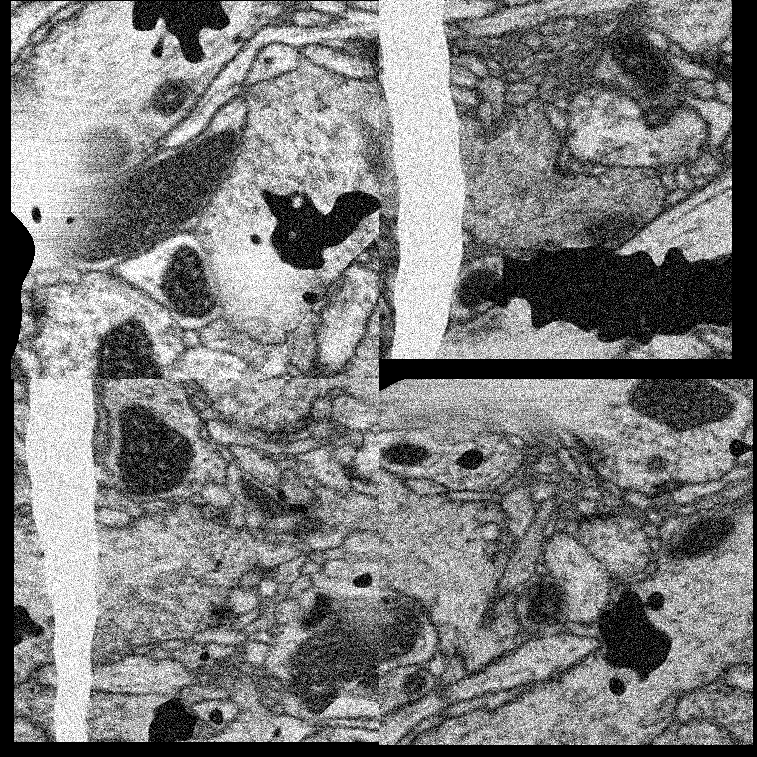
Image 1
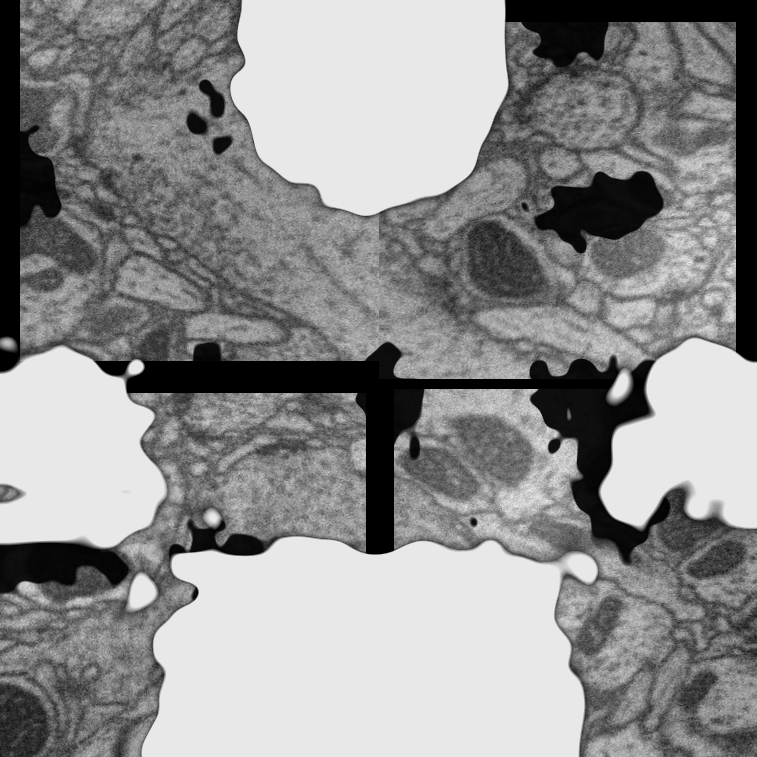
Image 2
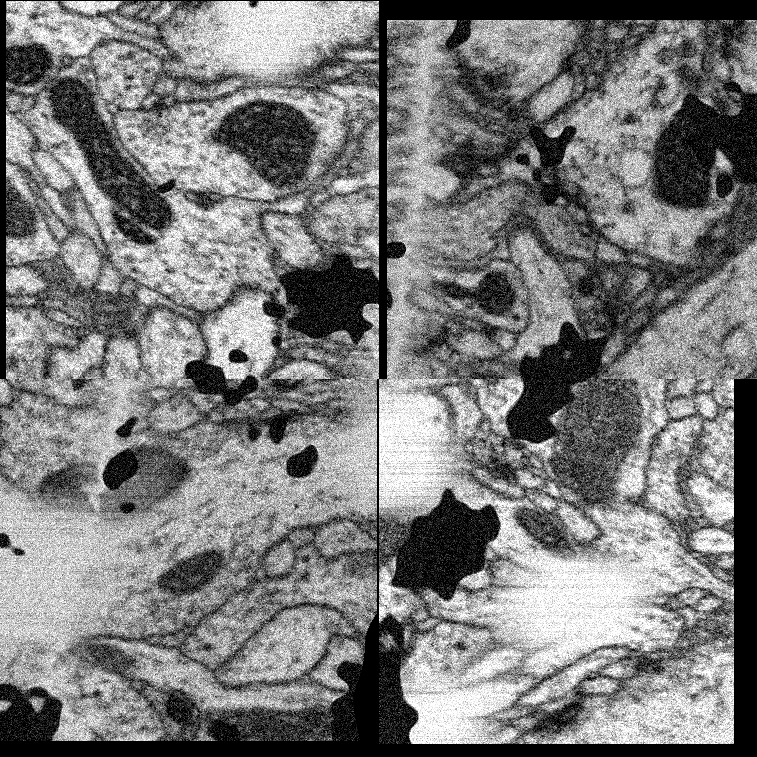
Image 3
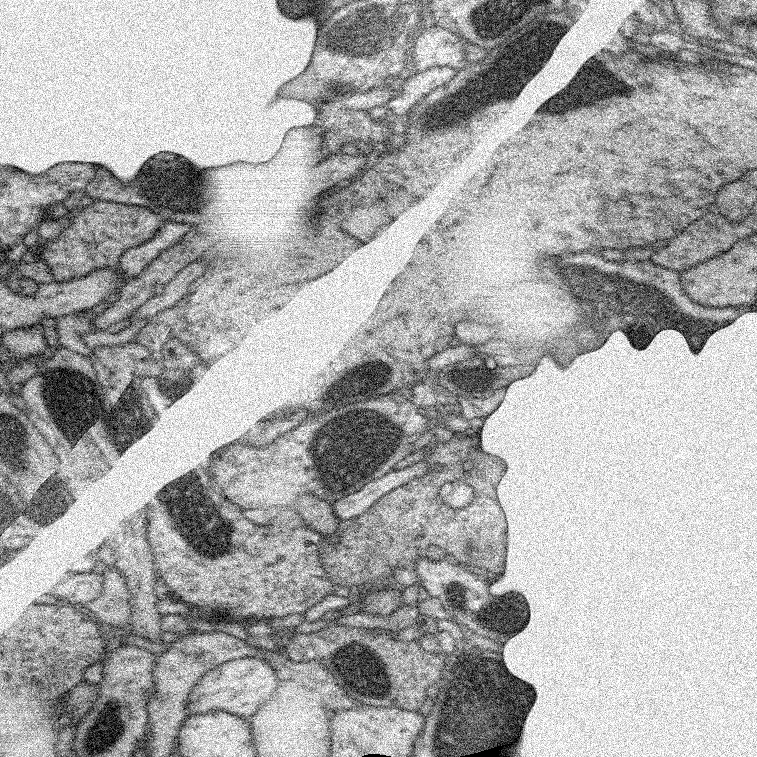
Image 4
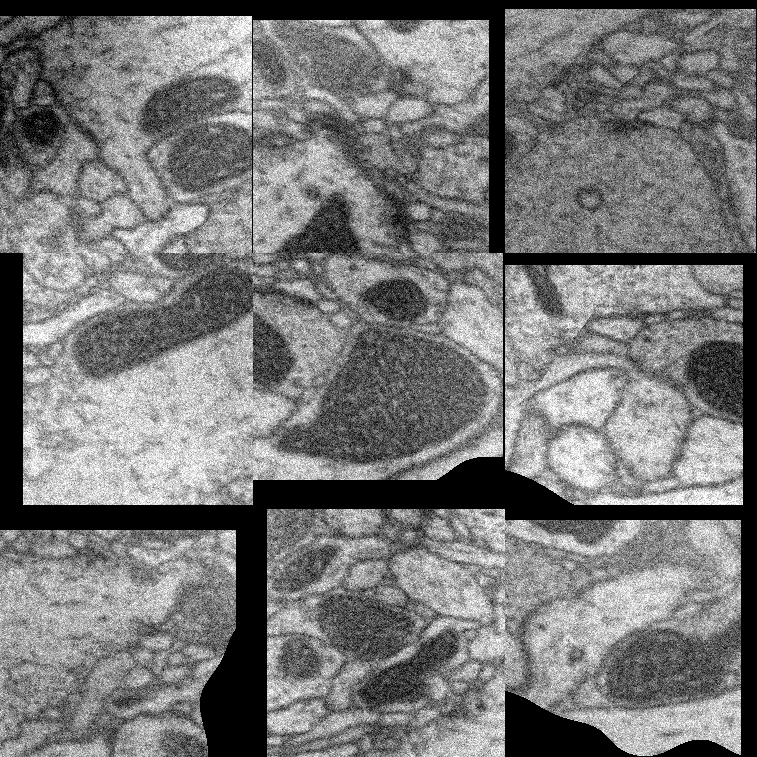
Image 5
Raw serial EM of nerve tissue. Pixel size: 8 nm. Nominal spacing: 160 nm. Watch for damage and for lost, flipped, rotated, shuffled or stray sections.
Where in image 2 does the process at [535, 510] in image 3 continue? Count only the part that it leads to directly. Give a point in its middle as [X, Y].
[493, 186]

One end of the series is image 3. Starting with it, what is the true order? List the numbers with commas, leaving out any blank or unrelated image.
3, 4, 5, 2, 1

